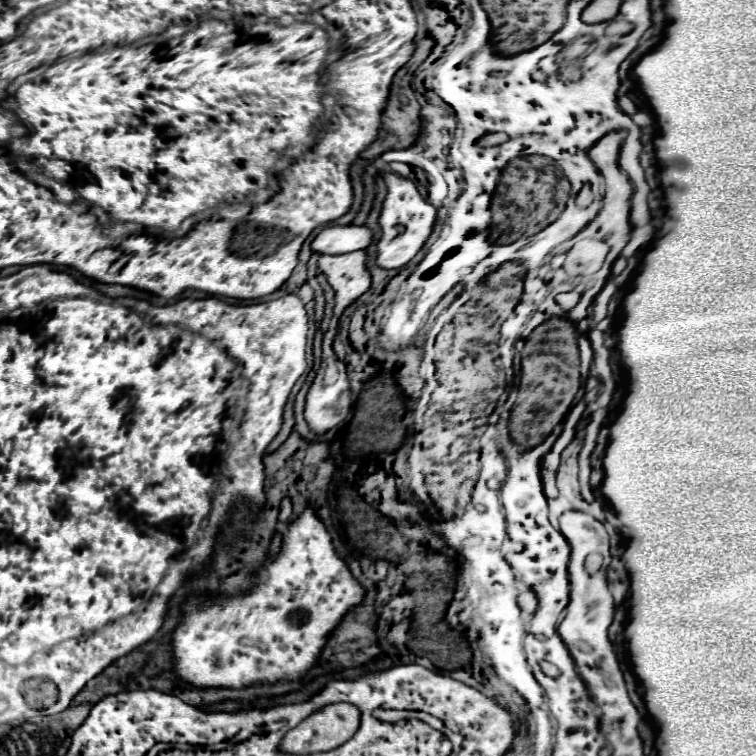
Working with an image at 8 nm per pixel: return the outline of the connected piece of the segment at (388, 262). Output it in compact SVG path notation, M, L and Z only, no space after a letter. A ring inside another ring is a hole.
M384 174L384 182L388 186L388 194L382 206L382 214L380 214L380 228L382 228L382 238L378 240L378 266L392 270L392 268L402 268L404 264L408 264L418 252L420 248L426 244L426 240L430 238L434 224L436 224L436 206L432 206L430 202L426 202L420 192L416 190L414 182L408 178L402 178L398 174Z

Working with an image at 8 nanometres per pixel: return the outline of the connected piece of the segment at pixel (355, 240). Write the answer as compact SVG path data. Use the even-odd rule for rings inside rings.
M326 226L312 242L316 254L348 254L366 250L372 244L372 230L366 226Z

